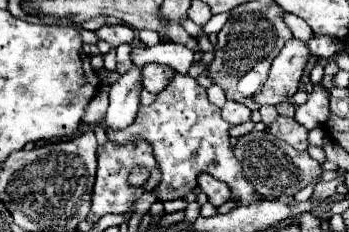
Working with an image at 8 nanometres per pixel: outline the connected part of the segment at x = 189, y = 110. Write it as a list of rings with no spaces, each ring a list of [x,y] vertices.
[[[177,74],[171,84],[157,94],[151,106],[141,106],[133,124],[127,130],[109,132],[109,140],[117,144],[127,144],[131,138],[145,138],[153,144],[157,164],[161,168],[161,184],[153,190],[163,202],[187,196],[197,186],[197,176],[207,172],[231,188],[231,200],[241,204],[253,204],[261,200],[251,182],[243,176],[241,164],[231,148],[229,130],[231,126],[221,118],[221,110],[207,100],[205,88],[197,84],[191,76]]]

